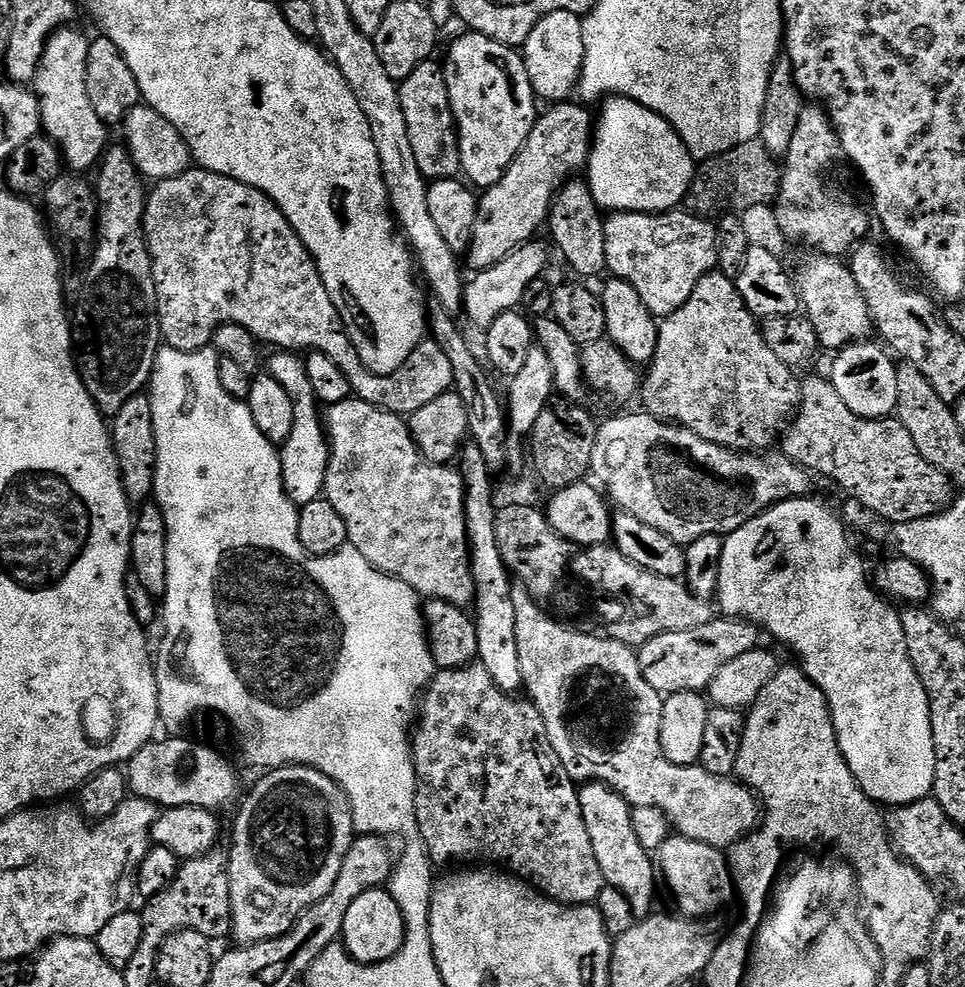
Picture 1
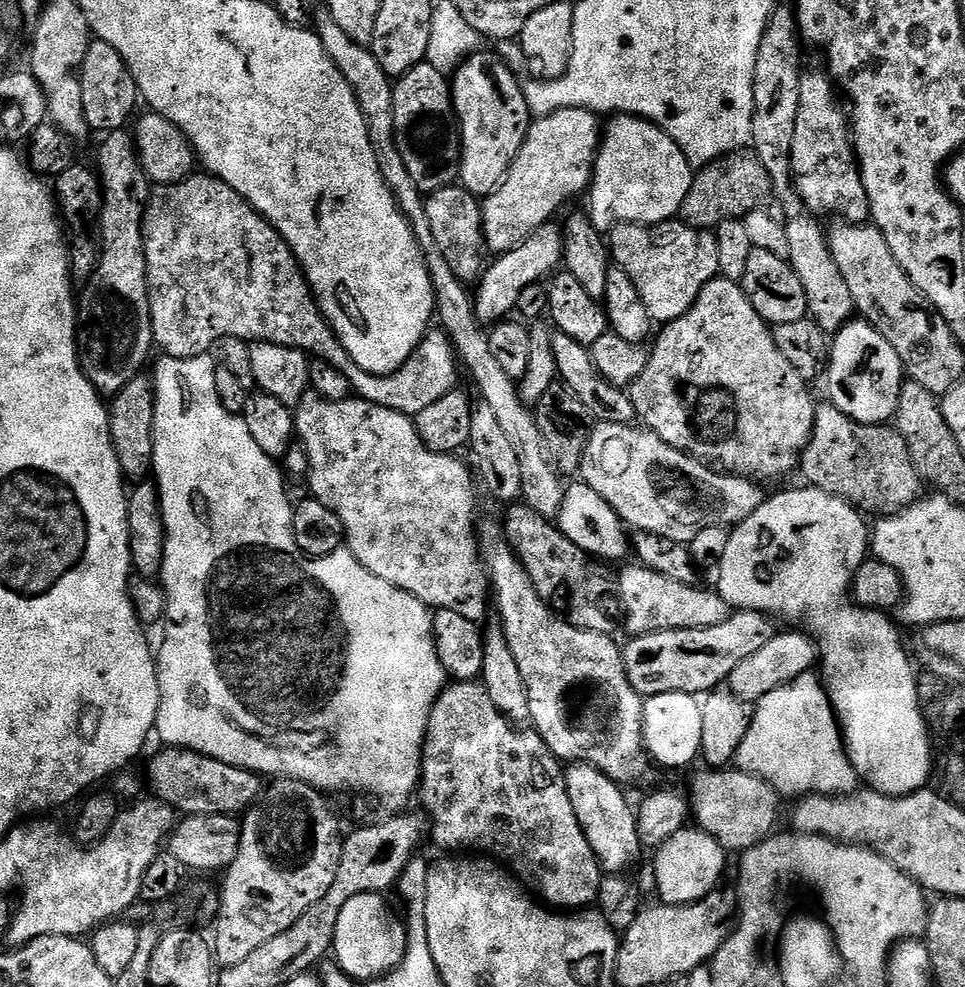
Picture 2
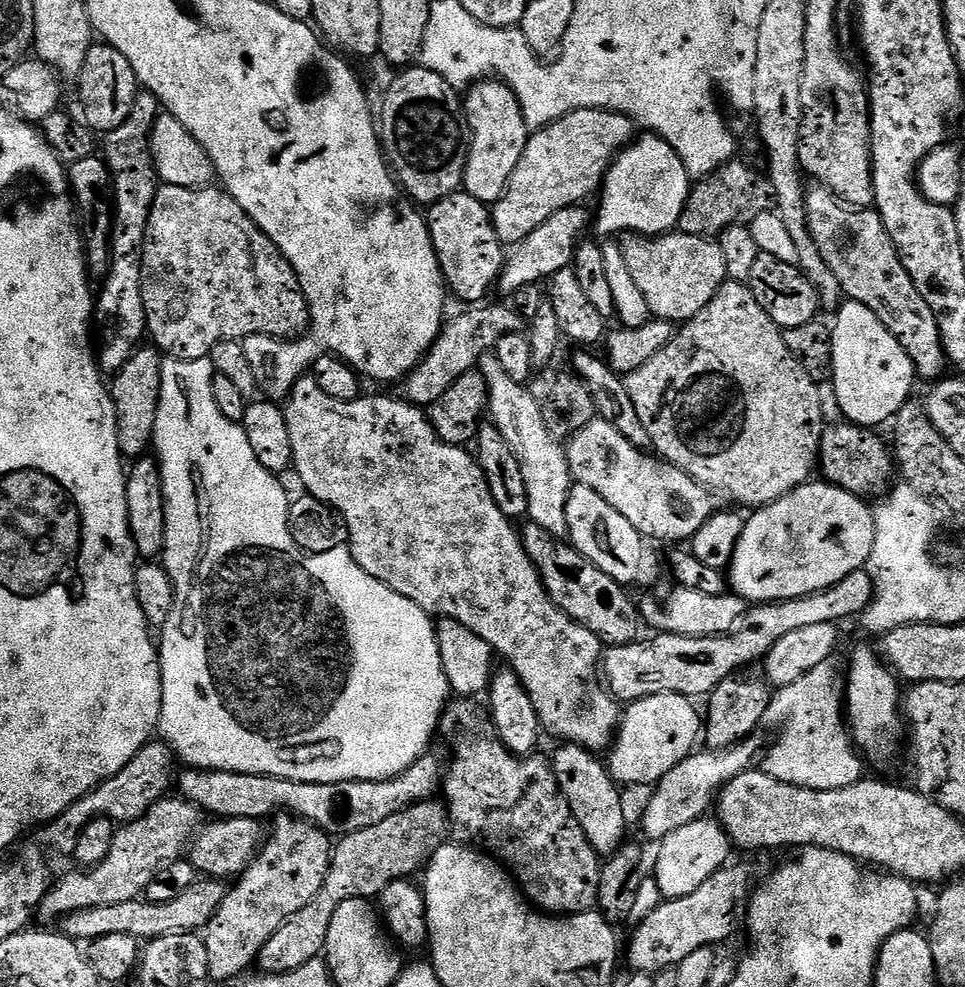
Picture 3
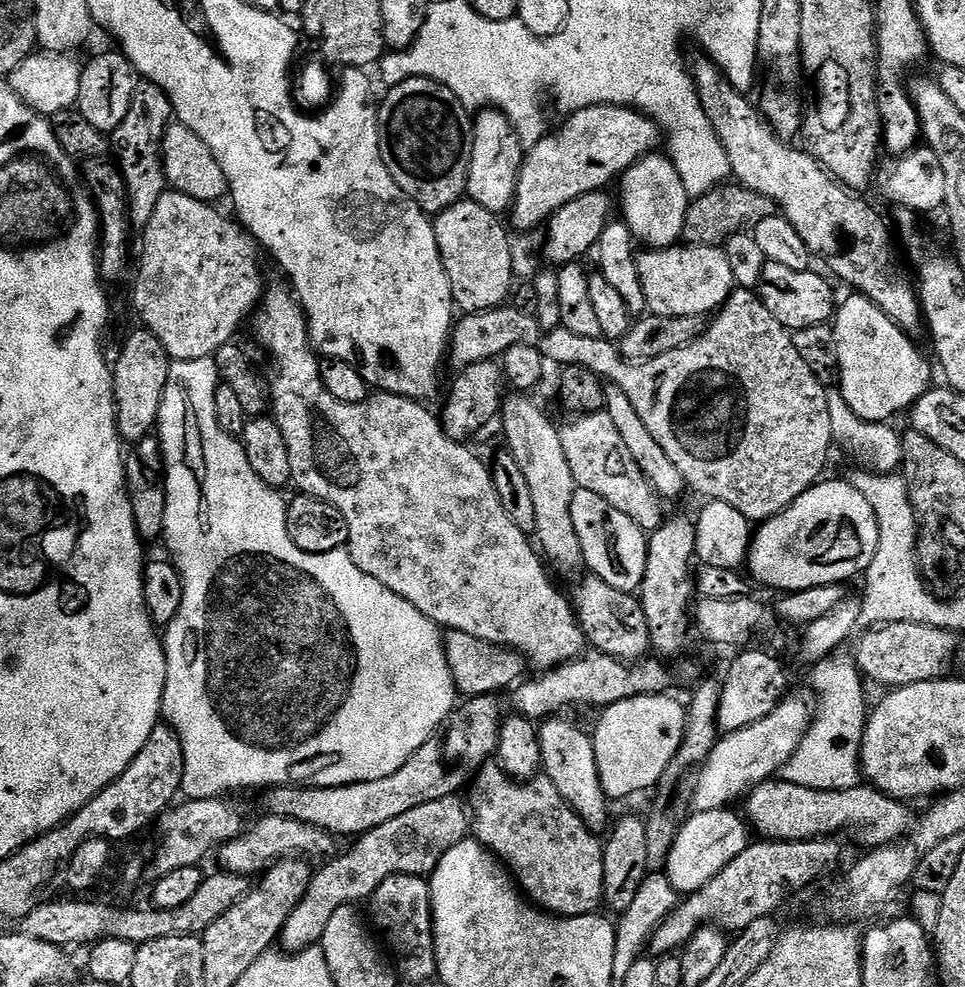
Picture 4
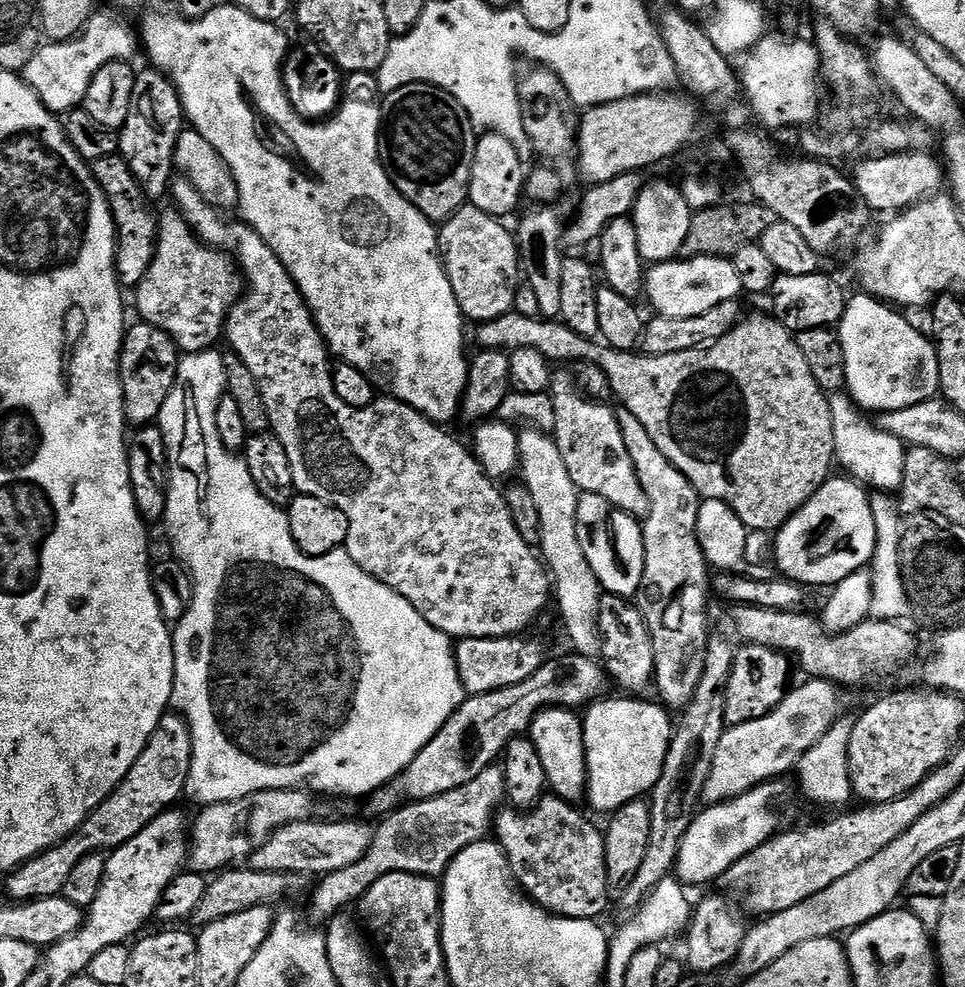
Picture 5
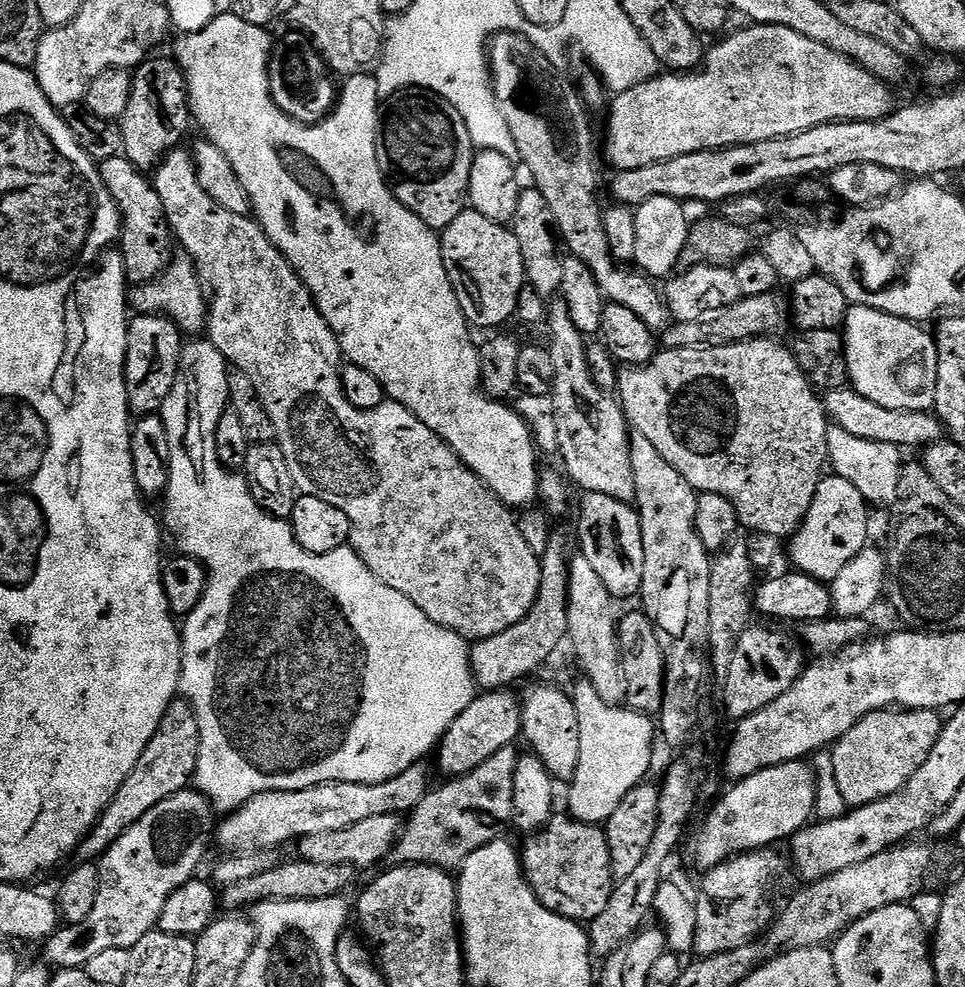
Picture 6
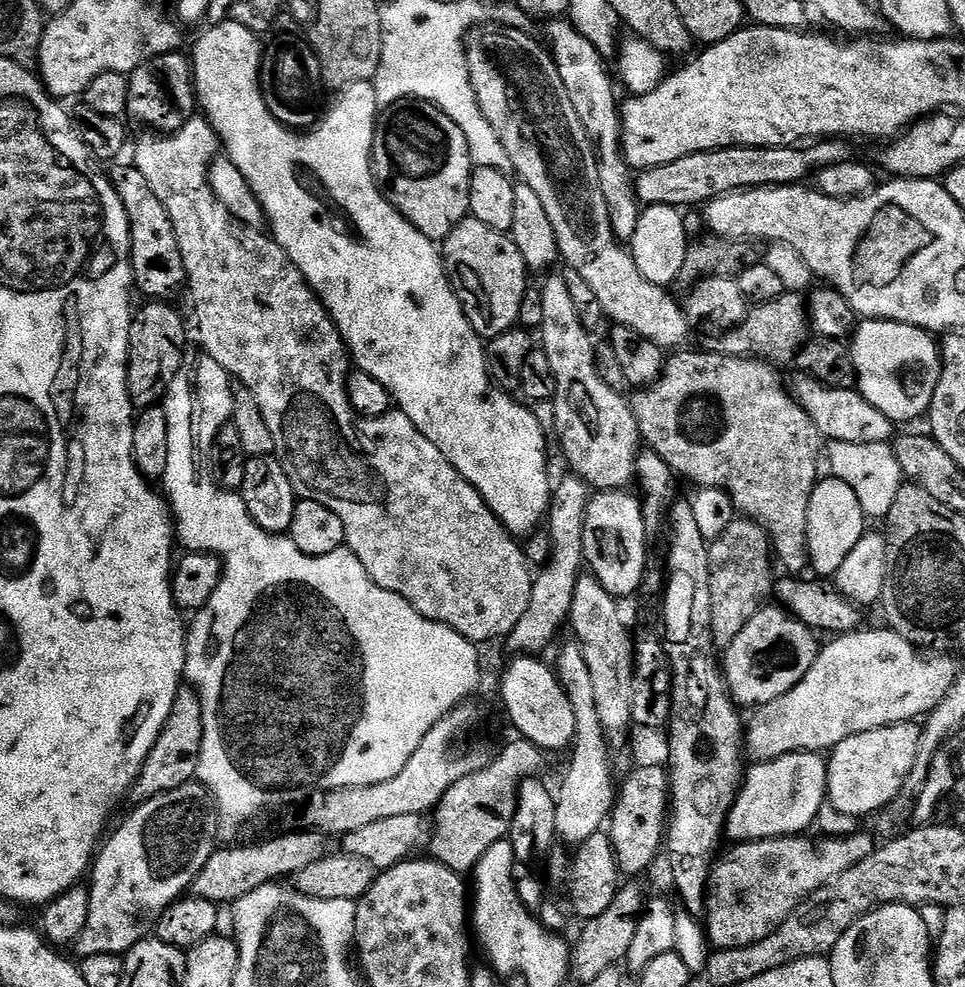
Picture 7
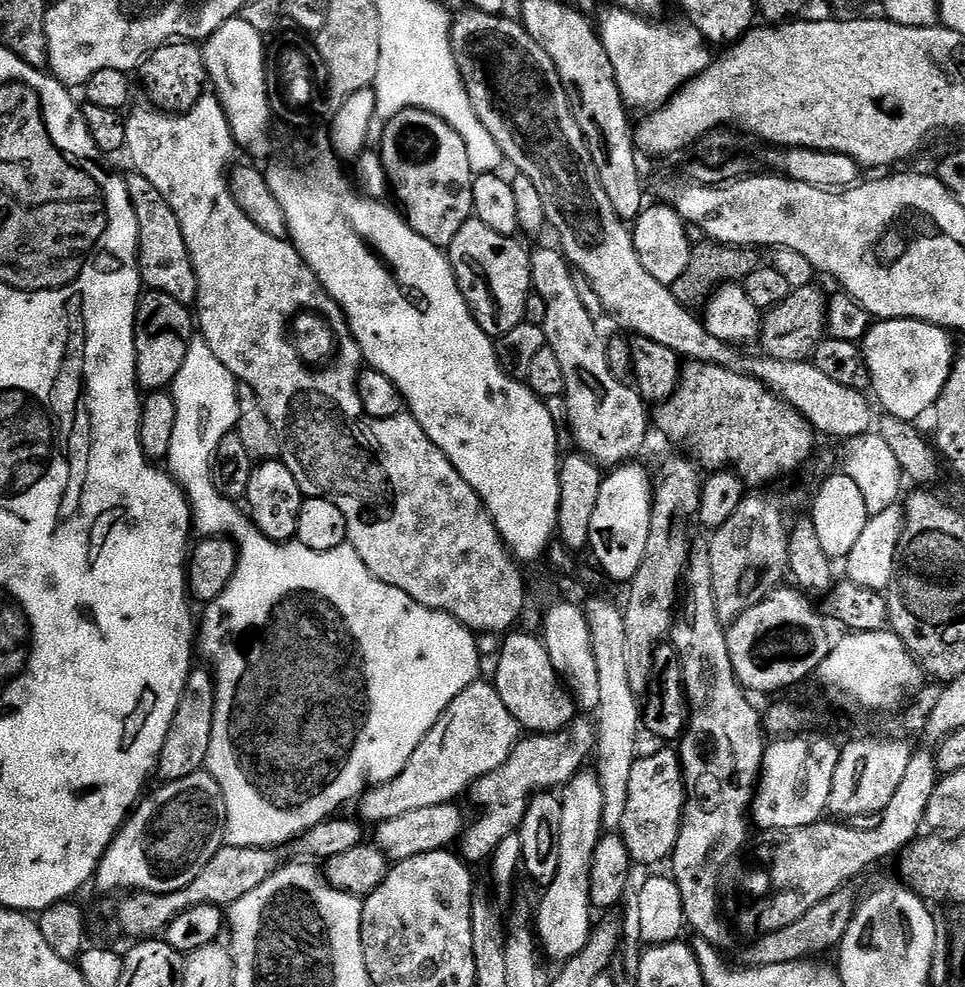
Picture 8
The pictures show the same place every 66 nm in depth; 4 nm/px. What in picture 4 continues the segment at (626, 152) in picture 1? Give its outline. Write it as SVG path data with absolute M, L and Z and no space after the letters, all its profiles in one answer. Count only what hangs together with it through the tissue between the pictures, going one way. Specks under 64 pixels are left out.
M649 154L627 168L619 177L620 200L618 196L618 212L623 223L627 224L632 235L641 245L648 248L673 247L684 235L684 223L690 197L686 186L682 186L682 178L664 154Z

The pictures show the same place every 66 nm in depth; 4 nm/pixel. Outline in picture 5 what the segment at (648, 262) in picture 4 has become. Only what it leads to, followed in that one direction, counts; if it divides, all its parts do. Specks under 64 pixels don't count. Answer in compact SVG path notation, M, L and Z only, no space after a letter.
M693 256L667 260L661 264L651 265L644 277L646 300L652 303L652 312L666 318L698 318L706 314L706 310L714 310L722 306L722 302L730 302L741 295L742 289L738 282L738 273L734 271L731 259L722 256Z

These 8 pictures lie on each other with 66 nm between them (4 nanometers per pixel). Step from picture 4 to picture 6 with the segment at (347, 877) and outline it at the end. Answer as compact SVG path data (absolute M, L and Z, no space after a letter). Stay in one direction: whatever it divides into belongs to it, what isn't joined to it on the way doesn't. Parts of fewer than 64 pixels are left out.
M515 747L503 748L494 754L478 770L474 770L465 776L458 776L449 779L440 789L429 790L418 802L418 806L412 809L403 825L399 839L396 840L394 849L394 860L397 865L402 864L429 864L435 868L445 870L459 869L461 864L474 854L482 846L501 839L503 830L507 824L511 825L514 820L514 770L518 759L518 752Z

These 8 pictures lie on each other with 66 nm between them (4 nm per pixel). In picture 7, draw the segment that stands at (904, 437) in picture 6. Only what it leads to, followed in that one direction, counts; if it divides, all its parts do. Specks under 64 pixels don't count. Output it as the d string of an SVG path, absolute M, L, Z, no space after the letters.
M807 374L797 375L794 395L829 441L858 442L859 444L887 444L893 439L894 421L882 414L859 391L850 388L831 388Z

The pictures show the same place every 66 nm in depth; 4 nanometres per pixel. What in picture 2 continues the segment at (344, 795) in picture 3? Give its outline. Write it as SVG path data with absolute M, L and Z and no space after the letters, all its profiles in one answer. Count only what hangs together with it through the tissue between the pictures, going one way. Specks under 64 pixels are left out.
M164 746L159 750L161 752L148 764L148 776L152 779L153 790L156 791L153 793L177 813L235 817L251 808L266 787L265 781L257 773L230 766L226 762L218 762L189 748Z

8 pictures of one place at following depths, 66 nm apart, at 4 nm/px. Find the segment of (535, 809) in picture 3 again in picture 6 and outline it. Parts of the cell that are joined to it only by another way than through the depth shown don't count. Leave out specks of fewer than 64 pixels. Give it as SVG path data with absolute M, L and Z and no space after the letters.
M571 814L563 815L553 815L547 828L533 832L525 839L528 841L525 842L524 848L522 844L524 879L551 912L557 912L559 916L564 916L568 920L591 922L594 918L598 918L598 914L602 914L603 908L609 904L614 887L608 833L603 827L596 828L595 823L583 824L581 820L575 820Z

